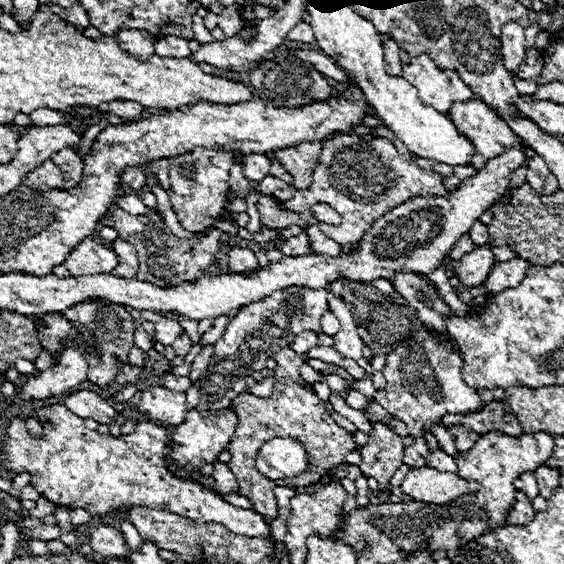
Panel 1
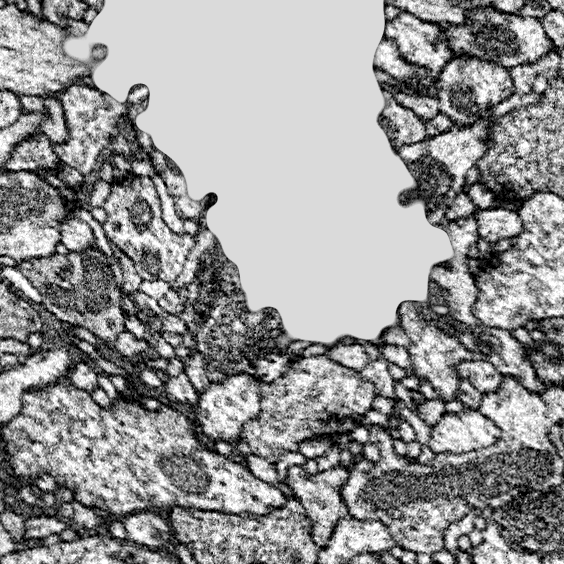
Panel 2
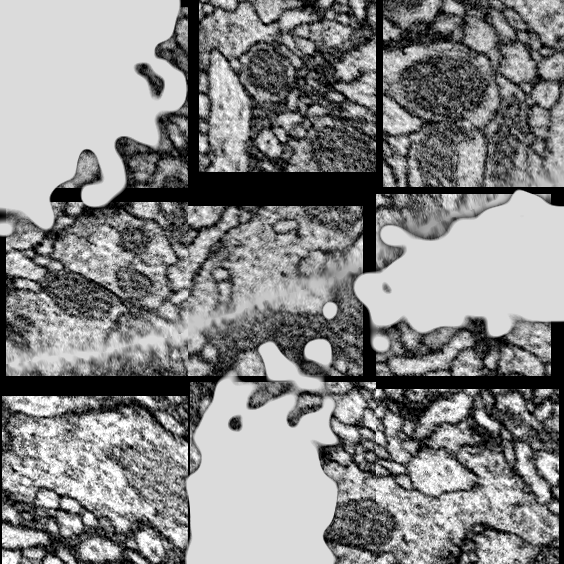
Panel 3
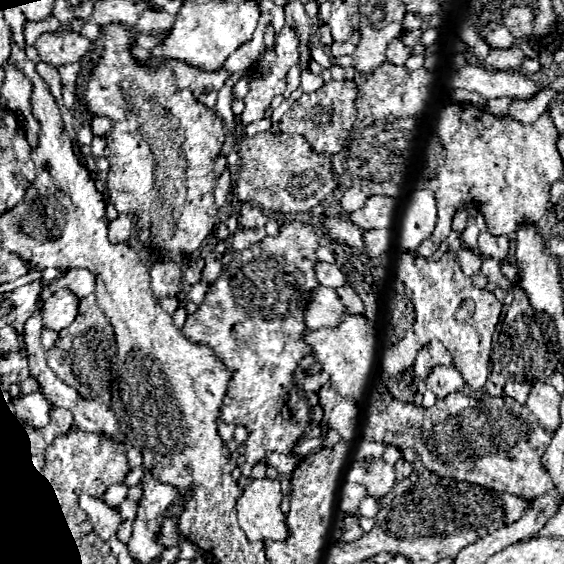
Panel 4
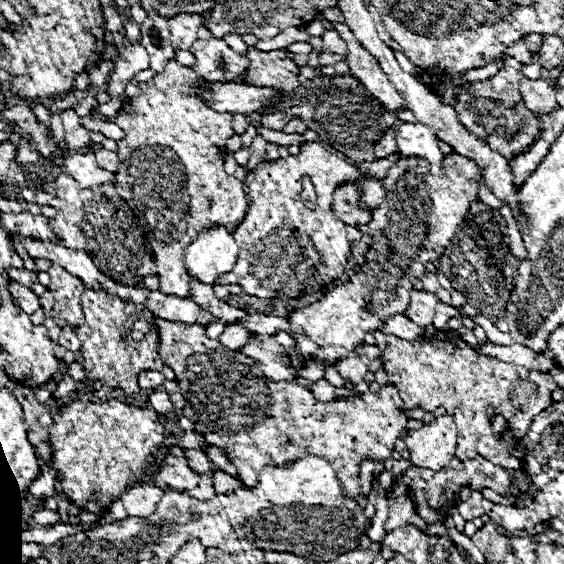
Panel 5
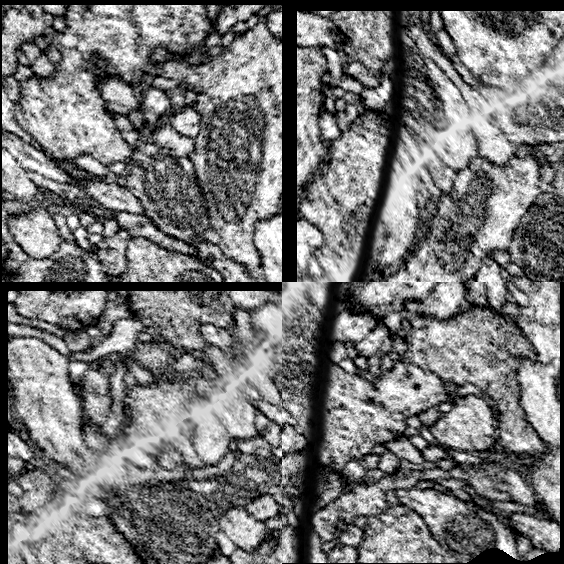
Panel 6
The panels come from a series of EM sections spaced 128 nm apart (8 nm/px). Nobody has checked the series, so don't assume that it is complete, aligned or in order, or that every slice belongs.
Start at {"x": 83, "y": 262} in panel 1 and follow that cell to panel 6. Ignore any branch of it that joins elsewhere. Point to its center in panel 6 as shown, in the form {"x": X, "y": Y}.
{"x": 11, "y": 177}

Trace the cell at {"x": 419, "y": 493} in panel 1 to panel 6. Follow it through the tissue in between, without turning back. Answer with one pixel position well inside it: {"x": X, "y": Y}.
{"x": 467, "y": 429}

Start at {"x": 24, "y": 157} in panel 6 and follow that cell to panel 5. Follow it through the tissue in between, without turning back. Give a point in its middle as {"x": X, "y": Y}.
{"x": 23, "y": 224}

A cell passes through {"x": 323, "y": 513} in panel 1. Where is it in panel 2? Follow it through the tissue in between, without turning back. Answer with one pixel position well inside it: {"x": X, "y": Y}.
{"x": 320, "y": 495}

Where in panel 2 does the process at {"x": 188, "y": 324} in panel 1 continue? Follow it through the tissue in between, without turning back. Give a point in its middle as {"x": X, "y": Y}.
{"x": 171, "y": 302}

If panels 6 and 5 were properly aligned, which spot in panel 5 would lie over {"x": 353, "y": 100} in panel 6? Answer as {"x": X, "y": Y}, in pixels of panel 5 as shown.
{"x": 256, "y": 149}

